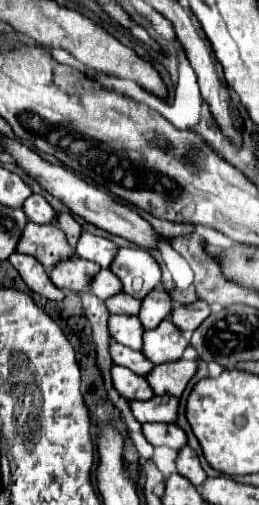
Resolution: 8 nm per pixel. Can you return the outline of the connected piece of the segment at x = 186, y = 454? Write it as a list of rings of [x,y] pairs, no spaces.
[[[183,446],[183,448],[177,452],[175,466],[177,466],[177,472],[179,472],[181,476],[185,476],[193,486],[201,486],[201,482],[207,478],[207,474],[203,472],[203,468],[201,468],[201,464],[199,464],[197,454],[195,454],[189,446]]]

